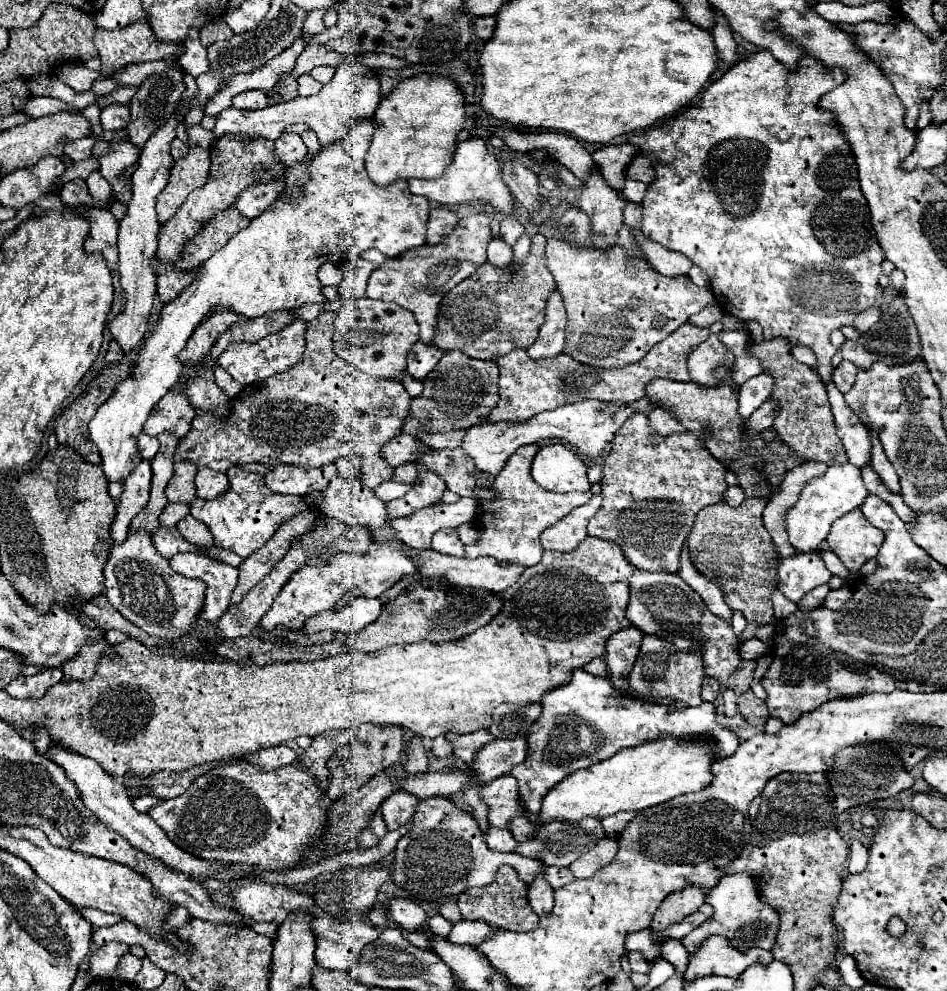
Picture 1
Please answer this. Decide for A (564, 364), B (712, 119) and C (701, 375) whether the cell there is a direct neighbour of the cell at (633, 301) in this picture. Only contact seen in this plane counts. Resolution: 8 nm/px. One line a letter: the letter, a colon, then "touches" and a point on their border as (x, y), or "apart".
A: touches (630, 362)
B: touches (712, 291)
C: apart

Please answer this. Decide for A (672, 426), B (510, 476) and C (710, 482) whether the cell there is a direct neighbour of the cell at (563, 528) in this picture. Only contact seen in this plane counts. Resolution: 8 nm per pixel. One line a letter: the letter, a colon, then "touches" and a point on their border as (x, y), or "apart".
A: apart
B: touches (559, 520)
C: touches (593, 515)

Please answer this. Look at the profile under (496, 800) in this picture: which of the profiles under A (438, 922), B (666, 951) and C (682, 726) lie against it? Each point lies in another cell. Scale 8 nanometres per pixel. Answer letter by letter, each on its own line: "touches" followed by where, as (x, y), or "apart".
A: apart
B: apart
C: touches (518, 792)

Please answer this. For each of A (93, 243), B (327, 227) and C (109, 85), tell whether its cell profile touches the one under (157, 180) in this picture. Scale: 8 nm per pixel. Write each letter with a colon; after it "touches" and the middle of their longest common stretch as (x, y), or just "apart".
A: touches (116, 247)
B: touches (142, 342)
C: apart

